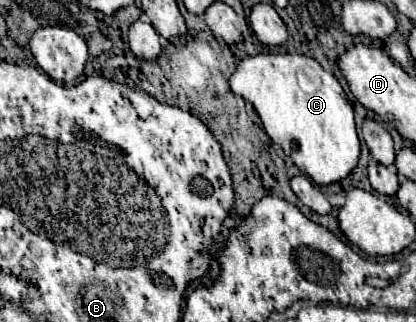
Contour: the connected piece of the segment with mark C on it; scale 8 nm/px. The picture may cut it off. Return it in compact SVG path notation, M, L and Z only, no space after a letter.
M257 53L245 57L229 79L231 91L253 103L263 129L317 185L347 177L359 159L353 107L339 81L315 59L299 53Z

